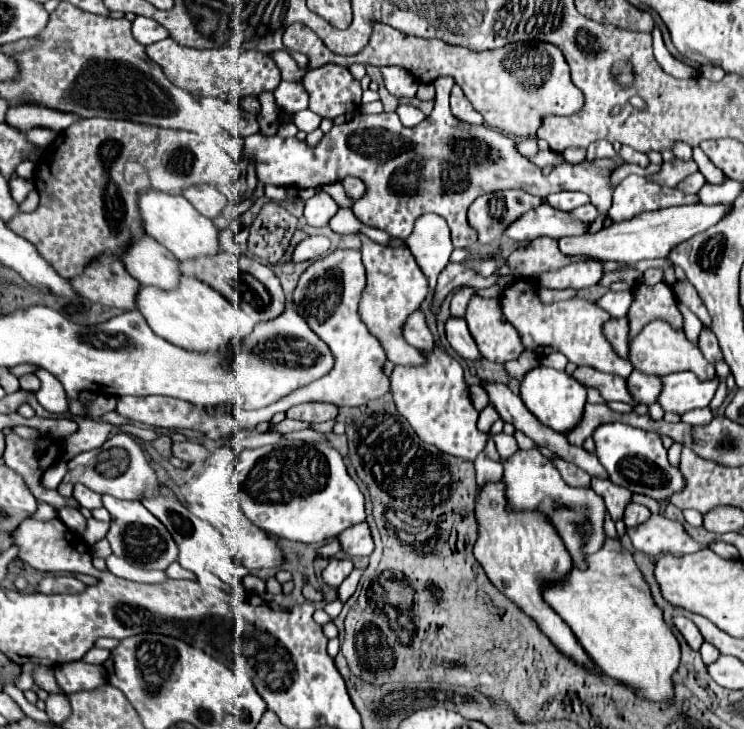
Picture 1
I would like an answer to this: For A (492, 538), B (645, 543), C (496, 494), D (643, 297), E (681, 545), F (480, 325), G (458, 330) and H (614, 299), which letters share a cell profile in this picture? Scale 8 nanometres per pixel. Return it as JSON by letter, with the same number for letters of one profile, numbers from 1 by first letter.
{"A":1,"B":2,"C":1,"D":3,"E":2,"F":4,"G":5,"H":6}

